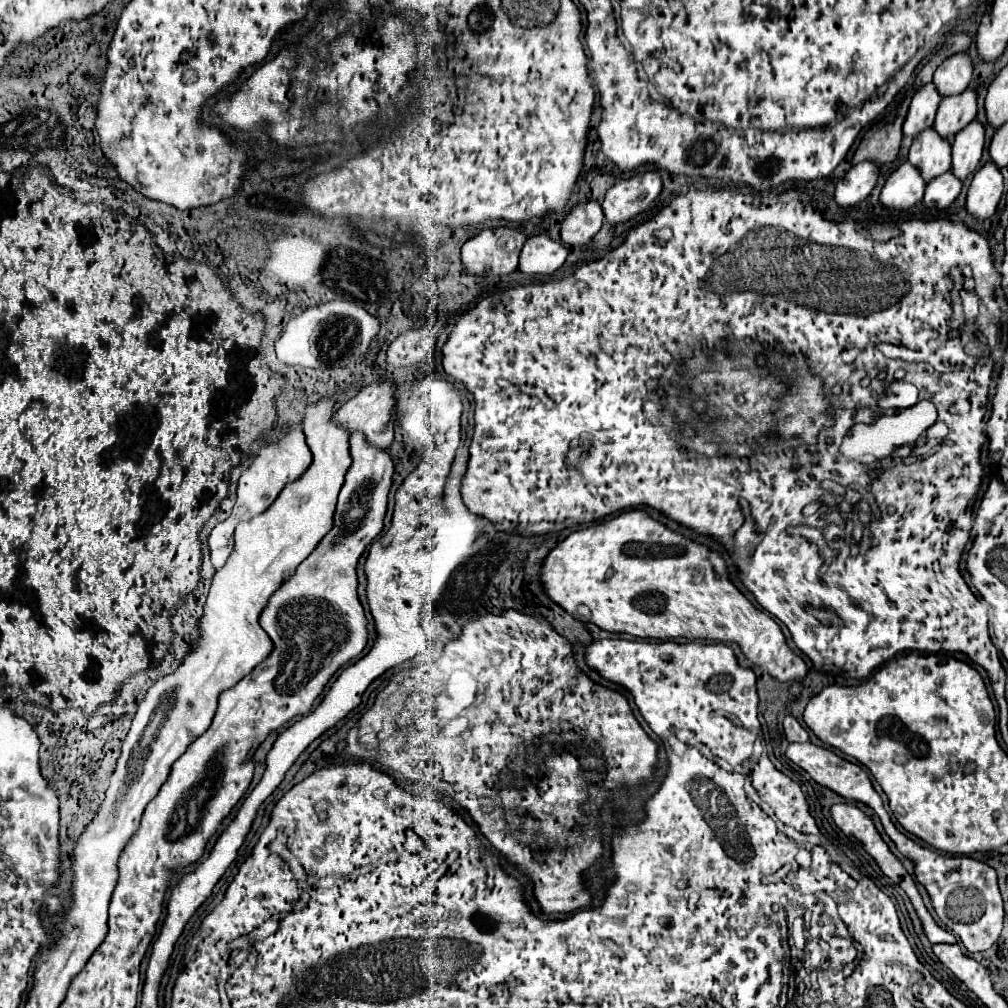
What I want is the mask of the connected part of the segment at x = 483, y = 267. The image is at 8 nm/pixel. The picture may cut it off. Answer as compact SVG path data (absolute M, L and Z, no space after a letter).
M487 228L461 248L461 262L469 276L505 276L517 270L525 234L513 228Z

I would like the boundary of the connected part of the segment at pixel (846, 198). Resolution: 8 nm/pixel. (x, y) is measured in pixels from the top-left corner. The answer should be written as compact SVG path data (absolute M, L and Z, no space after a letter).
M861 162L853 166L843 180L835 186L835 202L839 206L853 206L865 200L879 176L879 168L873 162Z

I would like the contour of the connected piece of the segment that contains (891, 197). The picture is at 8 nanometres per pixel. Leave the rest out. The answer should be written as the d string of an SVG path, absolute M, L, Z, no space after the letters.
M909 162L901 164L885 182L879 204L889 210L909 210L913 204L921 202L925 182Z

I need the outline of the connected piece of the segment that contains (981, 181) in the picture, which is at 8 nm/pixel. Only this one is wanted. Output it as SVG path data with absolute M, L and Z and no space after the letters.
M989 160L973 176L973 182L967 192L965 208L973 218L987 220L995 214L1001 194L1003 194L1003 176L999 168Z

